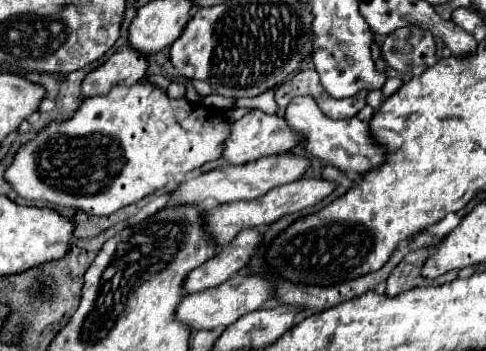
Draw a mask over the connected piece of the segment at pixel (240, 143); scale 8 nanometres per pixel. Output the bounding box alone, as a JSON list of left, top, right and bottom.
[223,110,303,164]

